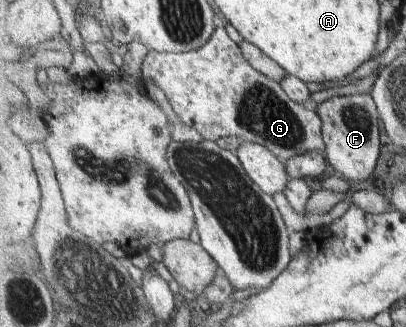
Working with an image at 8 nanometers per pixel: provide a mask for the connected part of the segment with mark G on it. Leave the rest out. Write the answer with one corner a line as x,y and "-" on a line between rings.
218,24
215,33
200,49
178,53
149,49
142,62
142,81
155,81
180,121
193,127
204,139
214,142
220,137
230,137
235,142
259,143
284,163
313,151
326,157
323,119
318,111
298,103
281,82
252,67
224,26

